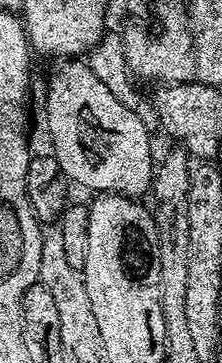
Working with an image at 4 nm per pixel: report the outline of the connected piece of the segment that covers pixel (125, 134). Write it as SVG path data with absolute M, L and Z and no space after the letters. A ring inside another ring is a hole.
M73 59L66 64L69 65L66 69L55 70L53 78L49 81L49 90L45 93L45 117L49 120L49 137L53 140L53 149L51 149L52 156L56 157L59 167L72 184L74 181L75 184L82 185L85 189L97 189L93 191L96 191L101 195L107 193L120 193L123 197L141 199L141 196L143 196L144 193L146 196L146 194L150 192L151 178L155 168L155 157L153 161L152 155L149 154L149 133L145 130L144 123L137 118L138 114L134 112L134 110L128 109L127 106L121 103L119 99L107 89L107 87L105 87L94 75L88 64L83 63L83 65L80 65L79 62L80 60ZM121 177L129 177L129 181L125 181L120 185Z

